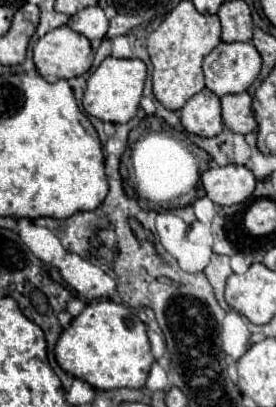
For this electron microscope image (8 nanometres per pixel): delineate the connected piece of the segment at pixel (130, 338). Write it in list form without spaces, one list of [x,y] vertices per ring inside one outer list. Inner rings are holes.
[[[113,300],[89,302],[59,336],[55,358],[67,374],[85,380],[95,390],[143,388],[151,364],[155,362],[145,324],[123,304],[115,304]]]

